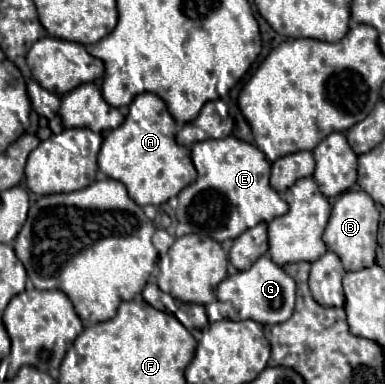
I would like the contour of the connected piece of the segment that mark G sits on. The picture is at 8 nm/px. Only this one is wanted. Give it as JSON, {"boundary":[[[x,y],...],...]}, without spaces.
{"boundary":[[[262,255],[248,271],[228,275],[216,289],[216,299],[232,305],[232,309],[228,311],[228,319],[232,321],[252,319],[262,325],[274,325],[290,319],[294,311],[294,297],[296,297],[294,279],[268,255]]]}

